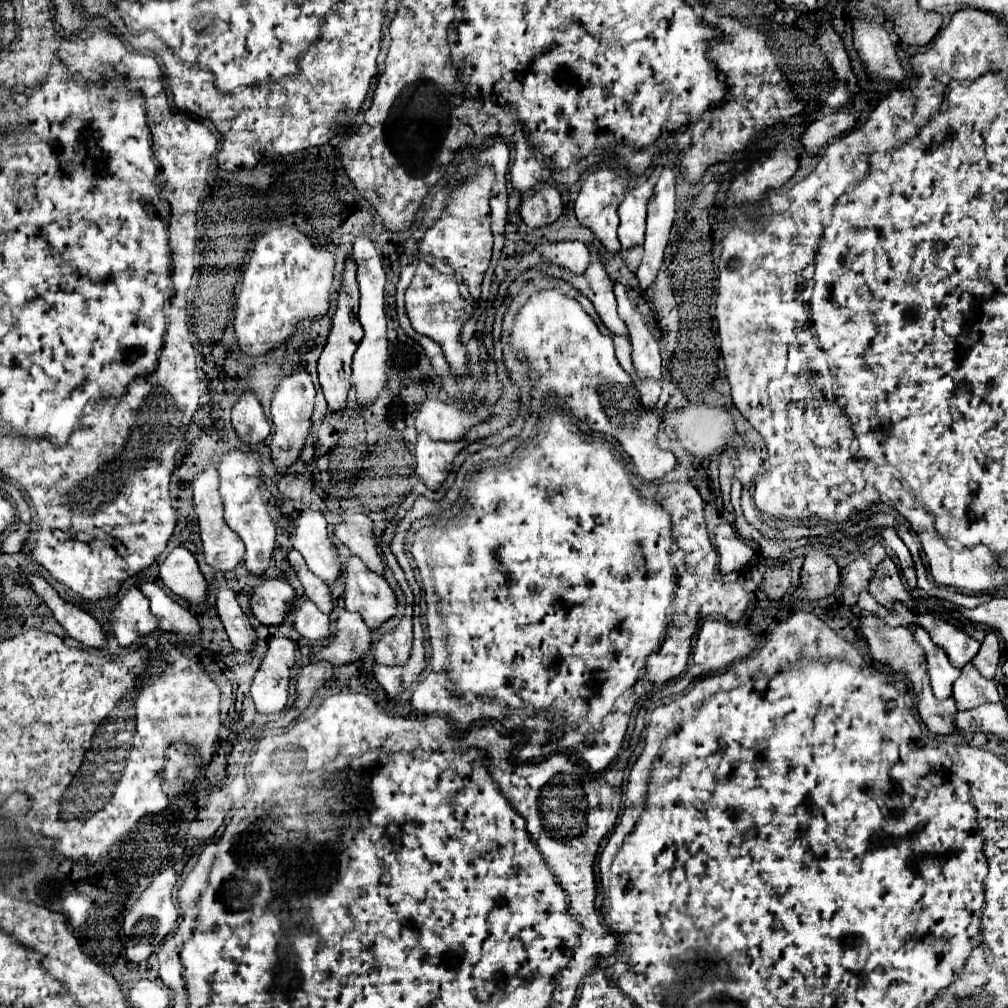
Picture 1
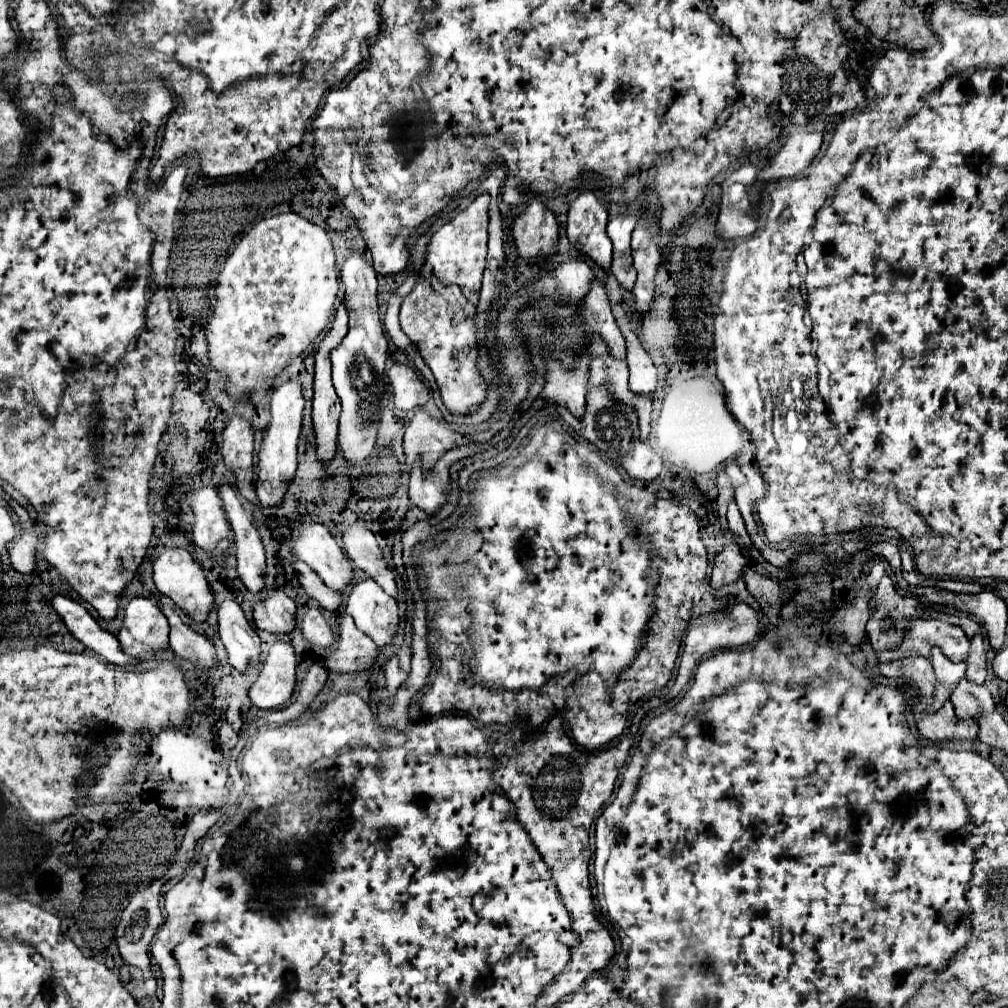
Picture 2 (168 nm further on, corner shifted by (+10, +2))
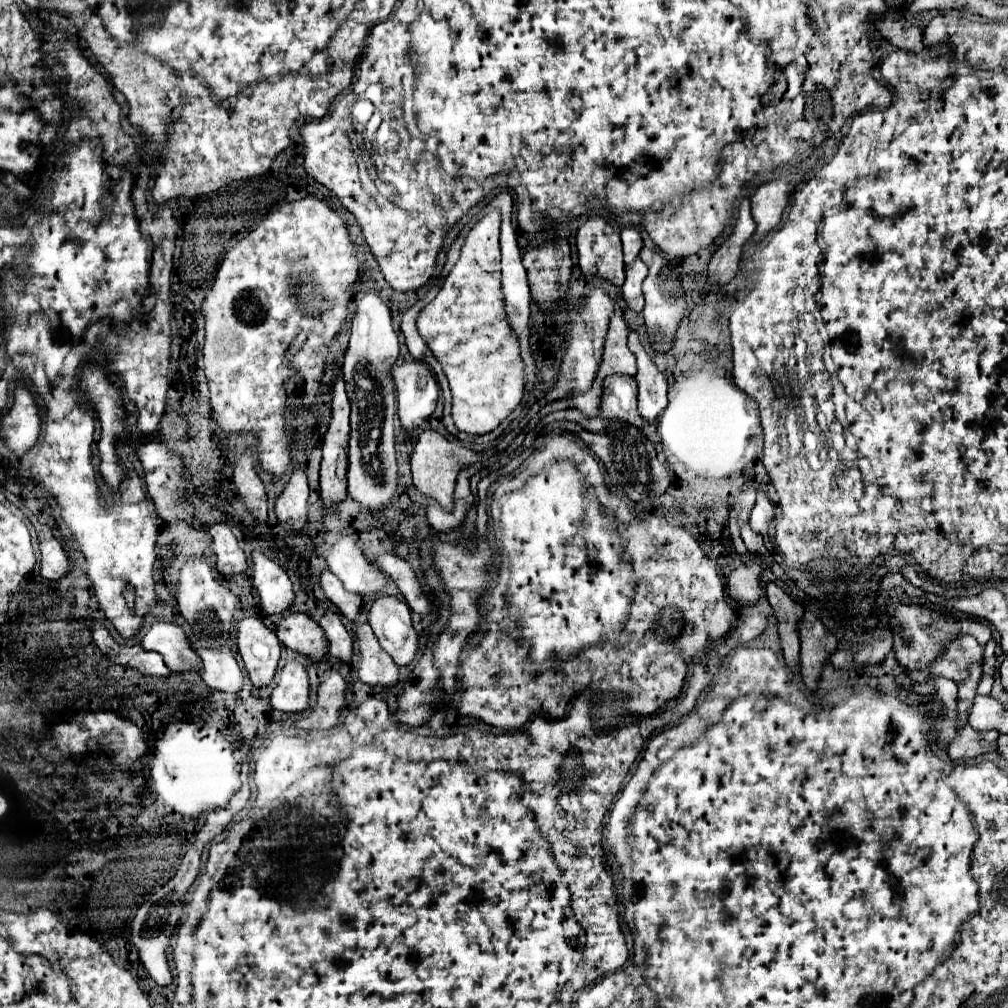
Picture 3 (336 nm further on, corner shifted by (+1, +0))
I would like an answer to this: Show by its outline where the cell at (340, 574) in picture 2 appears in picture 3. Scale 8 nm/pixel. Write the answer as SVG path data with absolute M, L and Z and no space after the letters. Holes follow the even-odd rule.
M343 535L335 543L331 543L325 549L323 559L327 563L327 569L335 577L339 577L347 591L369 595L381 591L387 585L383 573L371 561L365 559L361 549L349 535Z

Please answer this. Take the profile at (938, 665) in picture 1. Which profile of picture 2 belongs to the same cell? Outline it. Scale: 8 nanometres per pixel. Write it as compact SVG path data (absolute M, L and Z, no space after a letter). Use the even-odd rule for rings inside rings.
M936 647L936 649L932 649L932 667L936 671L938 683L936 683L936 695L934 695L930 711L938 711L950 699L950 695L952 695L954 687L958 685L958 681L966 677L966 665L950 661Z

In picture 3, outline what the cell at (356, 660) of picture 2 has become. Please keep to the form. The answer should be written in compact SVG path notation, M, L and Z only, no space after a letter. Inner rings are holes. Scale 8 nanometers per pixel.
M369 623L359 625L357 645L359 645L359 663L355 665L355 673L359 681L367 685L395 685L399 679L399 667L389 657L389 653L381 649Z

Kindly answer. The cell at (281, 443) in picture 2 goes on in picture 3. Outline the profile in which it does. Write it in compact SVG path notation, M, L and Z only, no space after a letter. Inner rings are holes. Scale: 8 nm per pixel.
M295 467L289 481L275 501L275 513L279 523L289 531L299 531L307 519L309 485L301 467Z

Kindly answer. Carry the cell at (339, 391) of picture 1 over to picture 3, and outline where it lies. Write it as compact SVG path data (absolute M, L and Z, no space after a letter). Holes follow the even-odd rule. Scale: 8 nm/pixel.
M339 375L333 383L331 393L331 421L323 437L323 459L321 459L321 497L325 503L337 503L347 497L347 441L349 441L349 399L345 395L345 381Z

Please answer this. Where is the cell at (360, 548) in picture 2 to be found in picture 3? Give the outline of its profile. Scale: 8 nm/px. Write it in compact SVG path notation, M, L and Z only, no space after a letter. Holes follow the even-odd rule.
M381 551L381 553L373 559L373 563L375 563L383 573L387 573L387 575L395 581L395 585L397 585L399 591L403 593L407 605L409 605L415 613L425 615L425 613L429 611L429 601L427 601L427 597L425 597L423 591L421 591L421 585L419 585L419 581L417 581L417 575L413 573L413 569L411 569L403 559L399 559L399 557L391 555L391 553Z

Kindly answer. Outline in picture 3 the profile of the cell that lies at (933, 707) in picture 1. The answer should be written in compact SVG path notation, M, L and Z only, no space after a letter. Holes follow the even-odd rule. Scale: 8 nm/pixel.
M965 725L957 731L957 737L949 743L947 753L949 757L955 759L969 759L969 757L977 757L977 755L985 755L995 751L997 745L997 731L985 731L985 733L977 733L973 727Z

